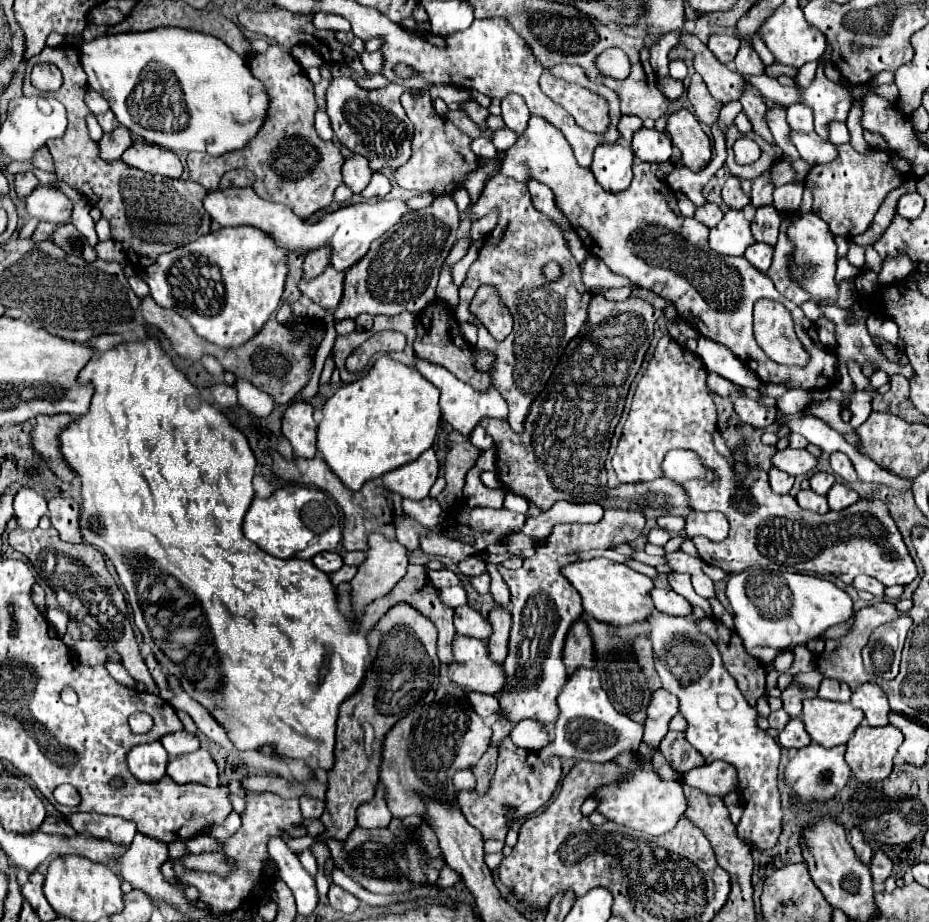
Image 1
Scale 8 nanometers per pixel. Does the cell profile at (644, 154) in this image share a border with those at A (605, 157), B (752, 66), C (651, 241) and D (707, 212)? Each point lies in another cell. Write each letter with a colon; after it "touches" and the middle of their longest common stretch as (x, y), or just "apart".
A: touches (633, 153)
B: apart
C: touches (646, 162)
D: apart

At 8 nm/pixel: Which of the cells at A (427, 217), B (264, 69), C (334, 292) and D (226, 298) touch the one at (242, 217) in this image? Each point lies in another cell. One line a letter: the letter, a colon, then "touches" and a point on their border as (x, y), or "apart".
A: touches (375, 240)
B: touches (277, 202)
C: touches (336, 269)
D: touches (260, 230)

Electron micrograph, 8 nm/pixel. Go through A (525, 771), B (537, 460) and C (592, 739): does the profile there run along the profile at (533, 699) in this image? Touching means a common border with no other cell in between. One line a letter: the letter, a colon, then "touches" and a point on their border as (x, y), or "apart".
A: apart
B: touches (628, 509)
C: touches (556, 701)

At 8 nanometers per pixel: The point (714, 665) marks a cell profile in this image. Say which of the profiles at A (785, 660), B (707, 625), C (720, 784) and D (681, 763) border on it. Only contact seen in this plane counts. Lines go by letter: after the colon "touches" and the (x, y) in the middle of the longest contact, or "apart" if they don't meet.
A: apart
B: touches (723, 663)
C: touches (731, 765)
D: touches (694, 747)

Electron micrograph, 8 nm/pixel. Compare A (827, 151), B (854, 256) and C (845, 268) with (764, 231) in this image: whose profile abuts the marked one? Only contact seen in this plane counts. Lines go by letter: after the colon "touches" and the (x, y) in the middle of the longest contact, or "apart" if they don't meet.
A: apart
B: apart
C: apart

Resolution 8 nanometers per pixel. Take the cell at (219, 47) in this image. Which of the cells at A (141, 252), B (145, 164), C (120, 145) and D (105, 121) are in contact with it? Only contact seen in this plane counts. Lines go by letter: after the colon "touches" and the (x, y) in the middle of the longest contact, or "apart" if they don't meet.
A: touches (85, 73)
B: touches (160, 146)
C: touches (128, 130)
D: touches (115, 116)

